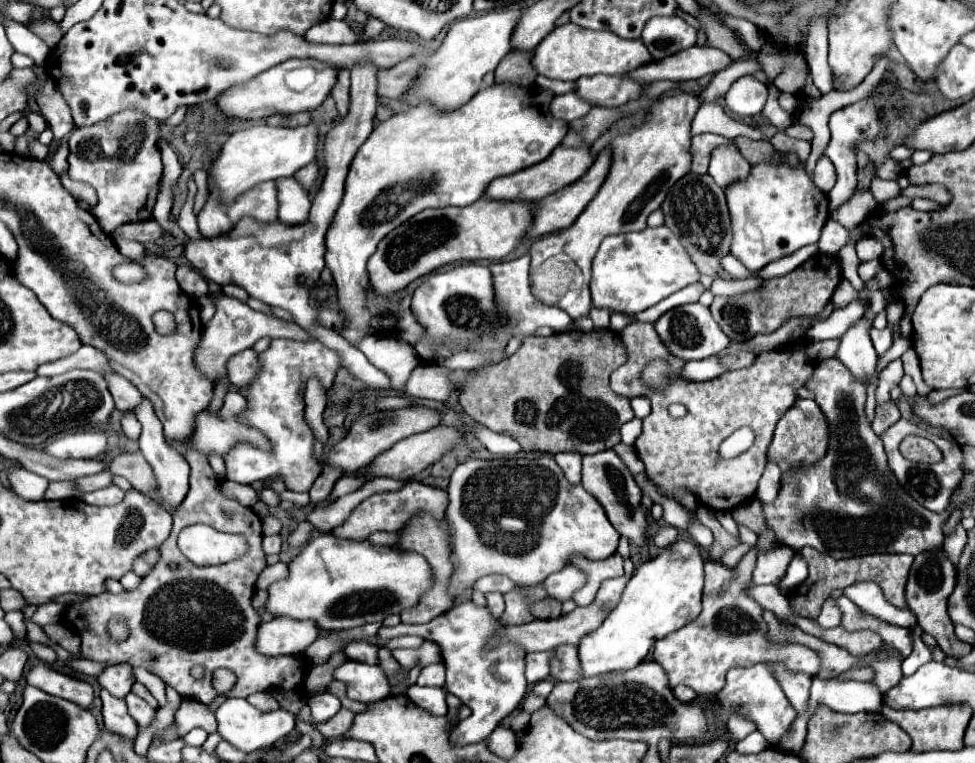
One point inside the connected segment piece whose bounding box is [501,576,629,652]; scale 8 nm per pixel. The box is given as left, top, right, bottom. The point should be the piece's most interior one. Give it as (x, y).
(538, 635)

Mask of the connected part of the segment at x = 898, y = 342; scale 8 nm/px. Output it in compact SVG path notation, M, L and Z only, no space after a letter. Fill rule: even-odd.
M895 332L895 340L893 340L893 346L887 350L887 356L883 356L883 358L879 358L879 364L877 364L877 372L881 372L883 368L885 368L885 364L887 362L891 362L891 360L895 360L895 358L899 358L907 348L911 346L911 342L907 340L907 338L903 338L903 336L899 336L899 332Z

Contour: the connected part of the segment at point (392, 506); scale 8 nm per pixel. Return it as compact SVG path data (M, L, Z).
M409 480L401 490L397 492L383 492L383 494L373 494L367 500L363 500L351 514L349 518L333 528L331 532L337 538L351 538L351 540L365 540L371 532L387 532L387 530L399 530L415 512L429 512L437 518L443 518L445 508L447 508L447 492L441 488L425 486L417 480Z

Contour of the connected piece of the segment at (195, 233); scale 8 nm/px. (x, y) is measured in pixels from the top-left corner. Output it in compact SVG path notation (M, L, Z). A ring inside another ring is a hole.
M191 177L188 182L188 194L186 203L183 205L179 216L177 218L177 224L179 227L187 234L190 239L201 239L201 236L198 224L197 224L197 217L194 214L193 207L194 207L194 198L197 193L197 186L196 183Z

